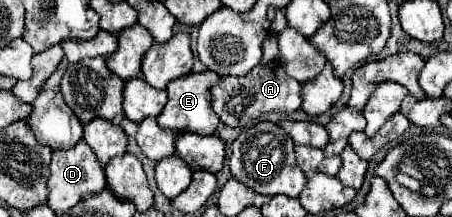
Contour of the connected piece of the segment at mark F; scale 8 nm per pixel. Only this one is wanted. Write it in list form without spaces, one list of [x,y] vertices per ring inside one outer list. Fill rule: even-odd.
[[[258,122],[252,128],[244,130],[232,142],[232,156],[228,164],[236,180],[264,196],[284,194],[288,198],[298,198],[308,184],[306,174],[296,166],[292,138],[278,124],[272,122]]]

